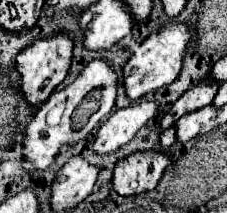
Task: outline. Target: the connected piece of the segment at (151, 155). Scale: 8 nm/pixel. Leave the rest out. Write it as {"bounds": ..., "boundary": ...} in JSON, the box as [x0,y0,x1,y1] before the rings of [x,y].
{"bounds":[113,127,175,197],"boundary":[[[175,127],[161,131],[159,149],[135,151],[133,155],[119,159],[113,173],[113,189],[125,197],[155,189],[163,171],[173,163],[171,153],[167,151],[173,145],[175,145]]]}

